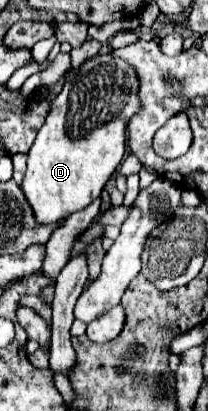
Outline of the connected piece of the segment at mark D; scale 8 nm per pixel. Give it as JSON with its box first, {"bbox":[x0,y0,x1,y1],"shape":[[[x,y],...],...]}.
{"bbox":[21,54,139,224],"shape":[[[97,54],[95,58],[83,62],[75,78],[63,84],[63,90],[51,102],[51,112],[47,114],[45,124],[41,126],[27,154],[27,169],[21,183],[21,190],[33,208],[37,224],[55,224],[69,214],[83,210],[101,196],[107,180],[123,160],[125,126],[129,118],[139,110],[137,90],[139,82],[133,68],[125,60],[113,58],[111,54]]]}

